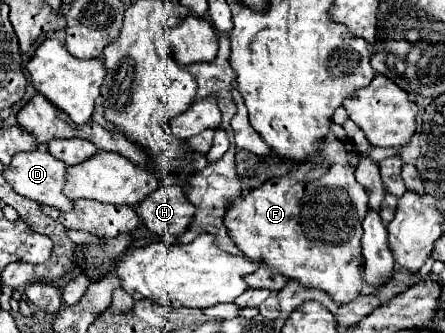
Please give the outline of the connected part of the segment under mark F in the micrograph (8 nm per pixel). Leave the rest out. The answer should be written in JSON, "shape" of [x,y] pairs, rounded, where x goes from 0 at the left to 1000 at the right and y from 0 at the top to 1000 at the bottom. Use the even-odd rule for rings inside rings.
{"shape":[[[748,396],[730,414],[726,462],[748,486],[735,523],[708,547],[685,547],[685,498],[654,511],[640,529],[596,547],[587,565],[564,571],[555,589],[537,595],[506,643],[506,685],[533,745],[569,787],[596,787],[600,799],[631,817],[640,835],[681,853],[685,865],[730,871],[753,907],[780,913],[811,883],[816,865],[816,763],[811,763],[811,667],[825,643],[825,583],[816,559],[798,541],[798,505],[807,492],[807,462],[789,426],[762,420]]]}

